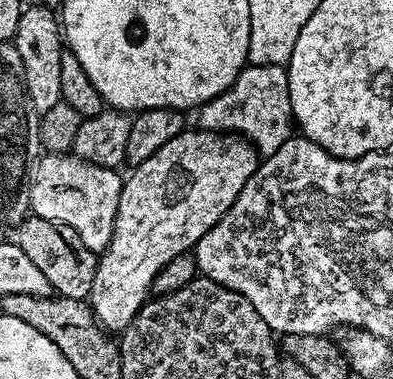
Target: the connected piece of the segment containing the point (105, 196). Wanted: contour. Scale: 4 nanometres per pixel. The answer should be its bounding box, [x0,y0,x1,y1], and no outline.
[27,154,123,254]

